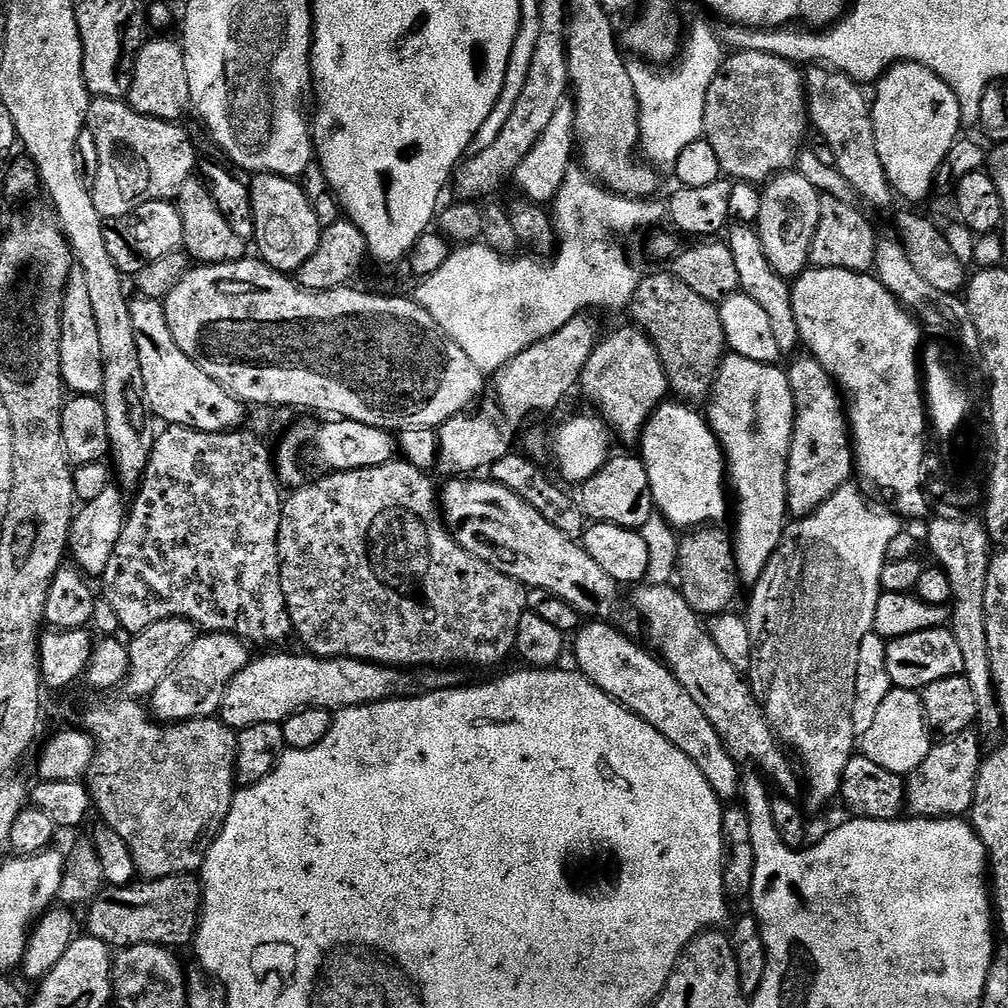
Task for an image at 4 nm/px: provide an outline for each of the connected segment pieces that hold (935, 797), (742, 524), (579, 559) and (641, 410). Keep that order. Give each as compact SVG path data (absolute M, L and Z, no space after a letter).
M972 730L933 743L926 762L907 777L904 790L907 811L916 818L960 818L971 813L982 763L980 744L981 737Z
M735 354L725 355L716 371L716 381L706 397L706 419L712 433L720 441L720 451L724 454L726 476L730 488L736 491L734 516L736 512L736 571L745 585L751 586L766 570L766 562L784 537L786 521L789 519L788 491L786 490L786 470L788 469L788 450L792 445L792 427L796 421L796 403L792 397L792 387L787 371L774 364L754 362Z
M452 478L442 488L438 496L439 511L444 511L444 524L455 543L463 548L469 557L483 562L490 568L497 568L517 584L529 586L537 584L544 592L553 592L560 600L568 600L568 604L576 612L584 616L593 616L596 620L612 620L620 612L621 585L617 584L594 558L575 539L567 536L560 529L547 521L532 505L528 505L518 494L491 478Z
M635 327L620 328L617 332L612 332L603 337L596 345L596 349L590 354L589 361L585 368L581 370L579 391L584 391L584 396L593 404L595 411L601 420L608 425L613 433L616 432L626 443L635 445L644 434L644 428L648 425L648 420L656 413L656 409L665 403L669 395L670 385L668 375L664 369L664 363L660 361L658 350L652 345L652 339L647 332Z

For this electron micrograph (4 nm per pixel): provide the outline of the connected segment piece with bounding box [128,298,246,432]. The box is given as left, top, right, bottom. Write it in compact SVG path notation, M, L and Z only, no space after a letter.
M156 298L128 300L130 323L137 344L138 362L141 363L143 399L151 415L165 420L165 425L186 426L199 432L227 432L241 427L245 405L229 394L210 374L206 374L193 360L184 357L175 347L170 326L164 320L164 305Z

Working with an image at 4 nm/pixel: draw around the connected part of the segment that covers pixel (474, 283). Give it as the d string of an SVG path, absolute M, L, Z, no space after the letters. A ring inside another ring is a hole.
M569 174L554 194L553 200L556 201L550 204L557 242L551 258L537 258L527 254L517 260L504 260L502 253L487 248L484 242L473 242L449 251L446 262L442 262L434 275L423 277L421 284L424 285L414 293L418 303L432 315L434 322L440 324L440 329L459 348L468 352L468 357L480 372L495 374L516 355L562 329L566 322L580 313L600 307L616 312L619 308L627 309L631 305L642 272L628 261L624 253L624 239L634 235L639 228L648 228L658 223L660 215L665 215L665 205L655 204L652 198L617 196L615 192L609 192L607 188L593 182L587 175L579 175Z

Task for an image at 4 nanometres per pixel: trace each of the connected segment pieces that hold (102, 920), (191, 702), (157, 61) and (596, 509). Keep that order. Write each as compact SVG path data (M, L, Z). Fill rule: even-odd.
M188 874L120 887L108 886L97 892L87 905L88 917L84 920L83 931L116 950L139 944L173 946L193 935L201 907L201 885Z
M230 632L197 635L196 641L178 658L176 665L158 682L150 697L150 708L157 717L168 722L208 718L220 707L224 688L250 662L249 645Z
M152 40L140 45L136 53L136 64L132 67L132 85L126 97L138 114L149 116L155 120L169 122L179 121L184 111L189 111L190 82L186 78L186 62L184 50L179 43L172 40Z
M634 454L613 455L590 479L581 484L579 492L578 502L585 517L595 523L620 525L639 531L644 529L654 514L655 504L649 476L646 474L643 460Z

